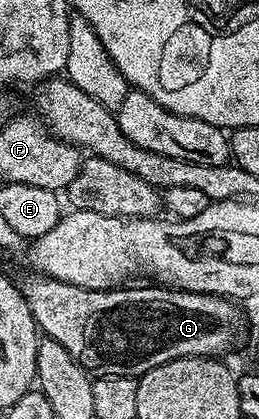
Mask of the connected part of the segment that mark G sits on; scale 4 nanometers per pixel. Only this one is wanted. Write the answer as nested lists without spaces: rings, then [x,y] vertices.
[[[30,275],[31,277],[18,278],[17,284],[19,290],[23,293],[25,303],[29,303],[29,311],[33,315],[36,326],[45,337],[57,339],[57,343],[61,343],[61,347],[65,347],[65,351],[69,351],[69,355],[73,355],[75,362],[82,369],[87,370],[92,375],[129,375],[130,377],[142,377],[144,373],[148,373],[153,367],[157,367],[161,363],[169,363],[173,359],[181,359],[182,357],[215,357],[223,355],[227,348],[234,343],[239,337],[239,332],[243,329],[243,313],[238,309],[234,300],[226,297],[215,297],[211,293],[189,293],[185,289],[177,289],[174,287],[155,287],[159,289],[127,289],[131,287],[116,287],[114,289],[86,289],[85,287],[77,287],[73,283],[65,283],[58,281],[52,277],[44,277],[42,275]]]

